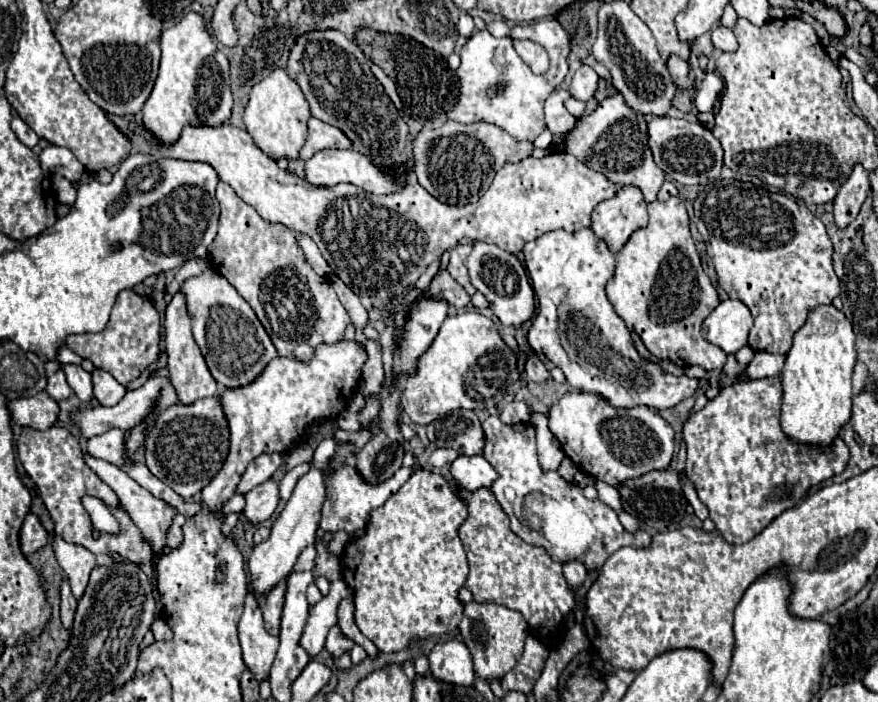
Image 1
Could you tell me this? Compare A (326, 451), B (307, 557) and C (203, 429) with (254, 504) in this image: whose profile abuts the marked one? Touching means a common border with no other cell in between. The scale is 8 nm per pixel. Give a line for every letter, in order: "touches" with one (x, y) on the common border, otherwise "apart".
A: apart
B: apart
C: apart

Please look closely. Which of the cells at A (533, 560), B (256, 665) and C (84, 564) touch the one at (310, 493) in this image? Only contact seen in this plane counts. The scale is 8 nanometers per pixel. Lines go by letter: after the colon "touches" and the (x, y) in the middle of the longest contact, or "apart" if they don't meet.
A: apart
B: touches (254, 593)
C: apart

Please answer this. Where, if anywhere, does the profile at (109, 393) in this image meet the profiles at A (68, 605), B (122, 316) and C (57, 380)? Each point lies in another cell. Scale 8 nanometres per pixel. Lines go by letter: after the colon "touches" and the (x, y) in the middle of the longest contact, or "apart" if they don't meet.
A: apart
B: touches (112, 376)
C: apart

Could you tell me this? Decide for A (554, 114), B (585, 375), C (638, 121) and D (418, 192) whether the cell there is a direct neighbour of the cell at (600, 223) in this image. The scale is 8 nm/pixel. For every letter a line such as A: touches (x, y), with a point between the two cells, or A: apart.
A: apart
B: touches (602, 241)
C: touches (638, 189)
D: touches (598, 202)

